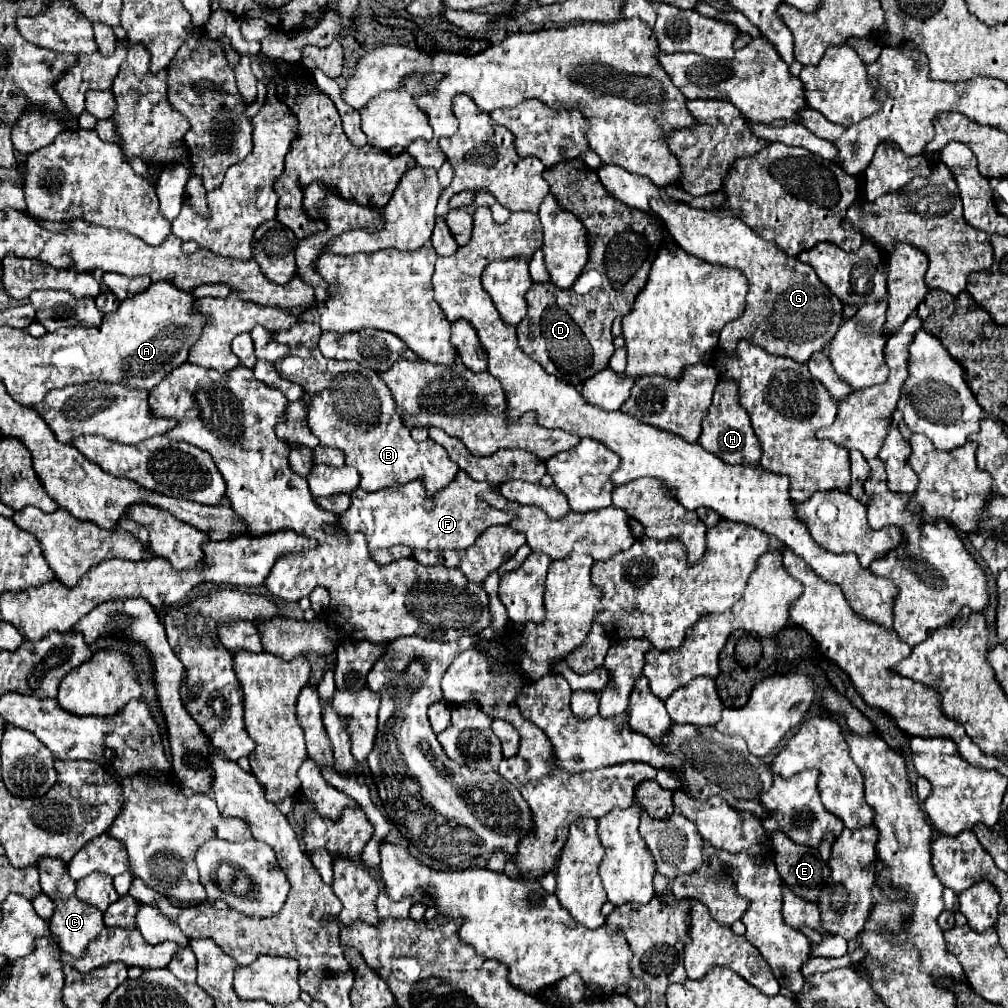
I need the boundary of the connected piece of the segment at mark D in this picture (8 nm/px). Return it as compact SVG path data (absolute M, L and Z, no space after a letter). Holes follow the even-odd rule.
M579 160L555 164L555 168L547 168L543 172L543 178L549 182L559 204L579 216L579 220L585 224L591 236L589 254L593 264L595 256L603 256L603 260L597 260L601 274L605 274L605 254L611 244L611 280L603 280L599 290L591 290L583 296L575 294L571 288L563 290L551 282L533 284L525 296L529 312L517 326L517 338L523 352L537 360L549 374L555 374L559 380L577 386L595 372L607 368L609 358L615 352L611 324L617 316L631 312L635 296L645 286L651 262L663 244L663 222L647 212L619 204L619 200L615 200L615 196L603 188L597 172L591 172L587 164L583 166ZM581 334L585 336L587 344L581 344ZM545 352L551 364L545 362Z

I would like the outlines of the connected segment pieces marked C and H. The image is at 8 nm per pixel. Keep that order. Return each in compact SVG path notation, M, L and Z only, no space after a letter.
M43 858L37 864L39 870L39 884L43 894L47 894L53 902L55 902L55 912L51 916L51 930L59 942L59 948L75 958L83 956L87 944L91 940L95 940L95 936L99 936L99 932L105 928L103 924L103 912L99 912L99 908L77 900L75 896L75 880L71 880L67 864L63 864L63 860L55 860L55 858Z
M719 380L713 392L713 402L709 406L709 414L703 420L703 432L699 436L699 444L725 460L727 464L759 464L761 460L761 444L753 432L747 410L739 402L739 386L733 380Z

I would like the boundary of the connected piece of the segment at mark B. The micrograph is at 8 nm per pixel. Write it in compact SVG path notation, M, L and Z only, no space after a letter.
M303 320L297 322L289 332L275 334L275 338L281 344L285 342L291 348L291 354L277 364L277 370L283 378L299 384L305 392L309 392L313 396L307 420L309 420L311 432L321 440L321 446L339 448L345 452L345 456L347 456L345 464L355 466L359 470L363 490L381 490L381 488L395 486L395 484L407 484L411 480L423 480L427 494L431 495L433 494L431 490L439 490L439 488L447 486L459 470L459 466L447 456L447 450L443 450L433 440L415 442L409 434L409 428L403 424L401 416L397 414L395 400L393 400L387 384L379 376L379 372L367 370L357 362L339 362L339 360L325 358L317 348L319 336L321 336L321 328L315 322L303 322Z

